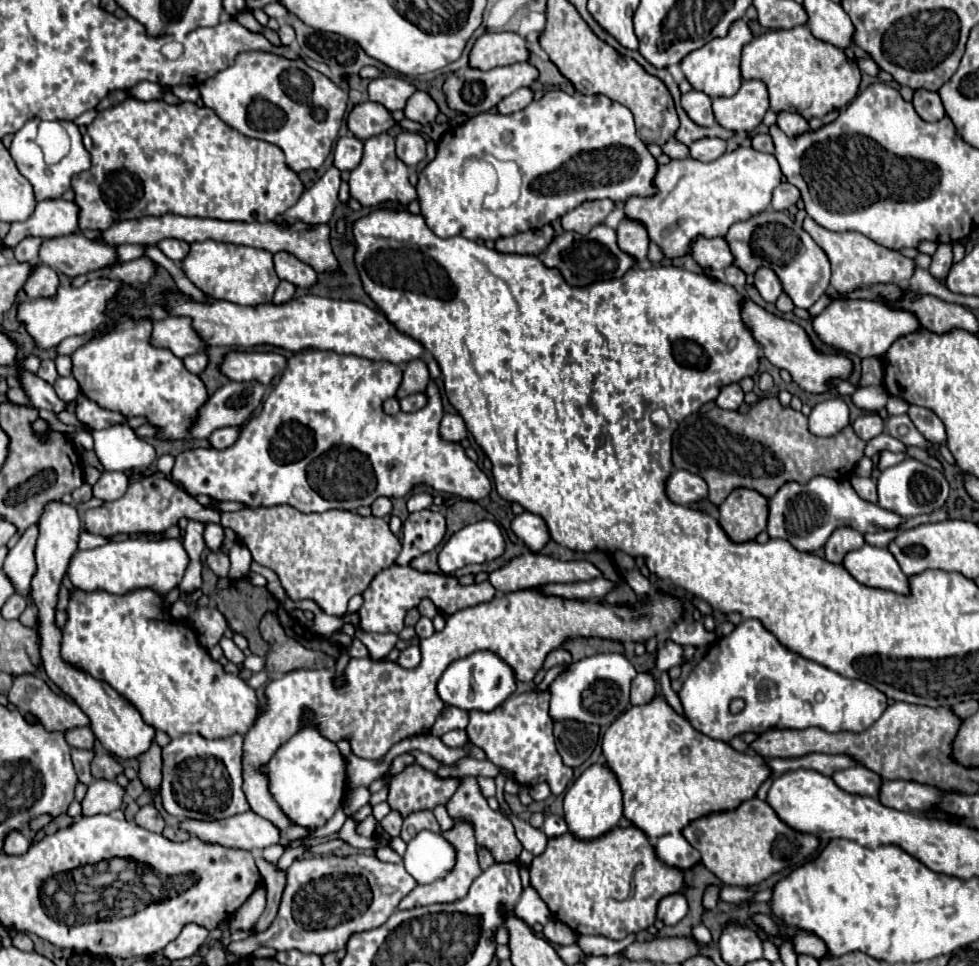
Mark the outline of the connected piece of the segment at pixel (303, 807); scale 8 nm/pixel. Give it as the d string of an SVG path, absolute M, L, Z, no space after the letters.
M311 727L297 731L289 741L285 741L265 765L259 765L259 771L269 779L269 791L283 815L293 825L311 831L323 827L335 815L349 791L347 761L339 747Z

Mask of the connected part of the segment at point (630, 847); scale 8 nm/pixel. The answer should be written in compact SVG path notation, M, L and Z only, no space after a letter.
M613 827L595 839L577 839L573 833L563 833L559 837L551 837L547 849L533 857L531 867L531 887L539 893L539 897L547 903L553 917L565 925L569 925L579 935L601 935L607 939L621 941L631 933L647 929L655 921L657 903L661 897L683 891L681 871L673 867L665 867L645 833L637 827Z

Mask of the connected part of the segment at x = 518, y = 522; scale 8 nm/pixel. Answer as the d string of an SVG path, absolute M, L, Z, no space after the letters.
M529 511L517 515L511 523L511 529L531 551L541 551L549 541L549 531L545 521L539 515Z

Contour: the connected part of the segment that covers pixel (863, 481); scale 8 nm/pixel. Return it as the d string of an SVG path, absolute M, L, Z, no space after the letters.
M853 477L851 485L861 499L865 499L869 503L877 503L877 489L875 489L875 481L871 477Z

